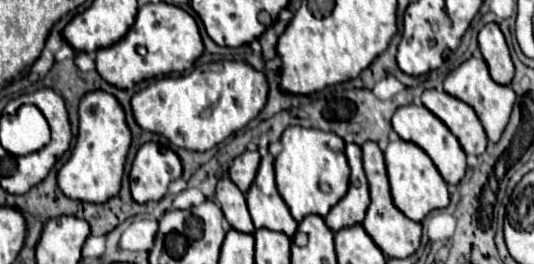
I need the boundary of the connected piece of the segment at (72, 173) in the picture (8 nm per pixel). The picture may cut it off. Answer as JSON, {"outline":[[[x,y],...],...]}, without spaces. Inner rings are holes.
{"outline":[[[102,90],[88,92],[80,100],[80,132],[76,146],[70,158],[58,170],[60,190],[72,200],[94,202],[94,204],[114,198],[120,192],[130,142],[132,132],[126,124],[126,112],[122,104],[116,100],[116,96]]]}

